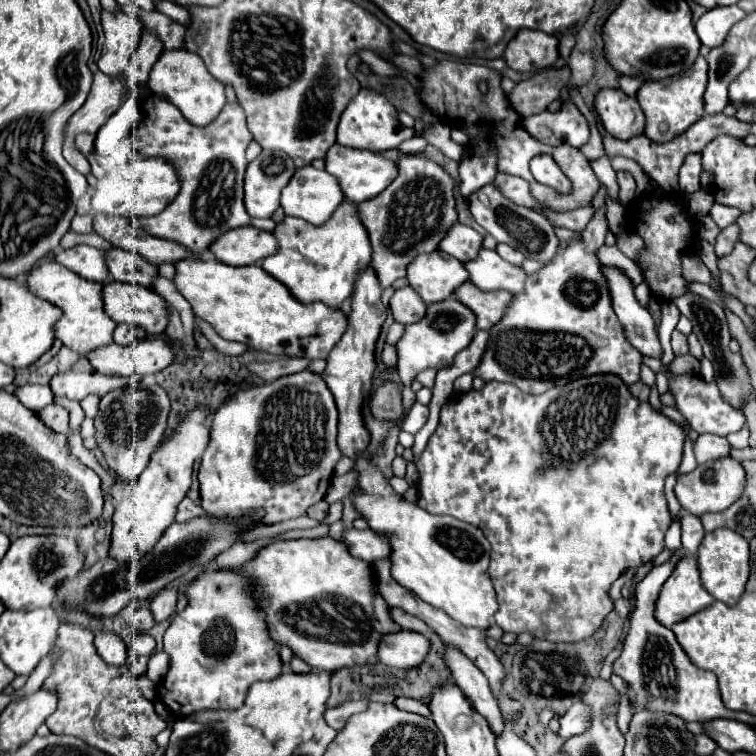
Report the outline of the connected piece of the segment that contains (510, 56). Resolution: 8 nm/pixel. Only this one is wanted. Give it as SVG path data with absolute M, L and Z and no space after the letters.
M520 30L504 54L506 64L518 72L538 72L558 60L558 38L540 30Z

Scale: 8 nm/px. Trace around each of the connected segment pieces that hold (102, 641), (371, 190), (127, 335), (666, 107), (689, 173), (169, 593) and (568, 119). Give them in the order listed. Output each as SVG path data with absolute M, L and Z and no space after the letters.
M96 632L96 650L106 664L124 666L128 658L128 646L112 632Z
M334 144L328 150L326 156L326 170L330 174L334 174L340 182L340 188L346 196L348 202L360 204L364 200L370 200L374 196L378 196L396 176L398 176L398 166L392 160L386 160L384 156L376 154L376 152L368 152L368 150L356 150L356 148L344 148L340 144Z
M118 324L116 330L114 330L114 342L116 342L116 344L122 344L122 346L134 344L134 342L140 340L140 338L146 338L146 332L144 332L142 328L136 328L136 326Z
M698 56L696 62L682 74L664 80L646 80L638 90L636 98L646 114L646 136L656 142L668 142L672 136L688 130L696 120L704 116L704 90L708 80L708 64L704 56Z
M688 154L678 176L680 193L689 195L700 186L700 154Z
M176 588L174 590L164 590L160 592L152 602L150 602L150 612L156 622L168 620L176 610Z
M564 104L560 112L542 112L530 118L524 118L524 128L530 136L542 144L572 144L576 148L584 146L590 138L590 128L576 104Z

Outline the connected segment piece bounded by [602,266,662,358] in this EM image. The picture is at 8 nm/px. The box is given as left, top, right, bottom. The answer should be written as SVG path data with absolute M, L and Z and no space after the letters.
M602 266L602 274L608 282L612 308L624 328L624 336L628 338L628 342L644 356L660 358L662 348L654 328L654 320L650 312L636 300L634 284L630 282L630 278L614 266Z

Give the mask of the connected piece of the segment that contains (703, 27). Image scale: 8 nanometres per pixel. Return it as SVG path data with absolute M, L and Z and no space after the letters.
M722 6L708 10L698 22L696 22L696 34L708 48L718 48L724 44L730 28L740 22L746 16L744 10L738 6Z

